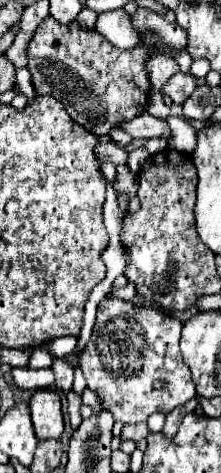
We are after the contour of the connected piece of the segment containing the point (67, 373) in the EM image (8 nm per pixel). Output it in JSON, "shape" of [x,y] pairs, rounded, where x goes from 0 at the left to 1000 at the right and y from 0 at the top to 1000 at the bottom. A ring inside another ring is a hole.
{"shape":[[[244,759],[235,784],[253,793],[253,822],[281,831],[308,831],[326,822],[326,801],[335,801],[335,780],[290,763],[290,759]]]}

